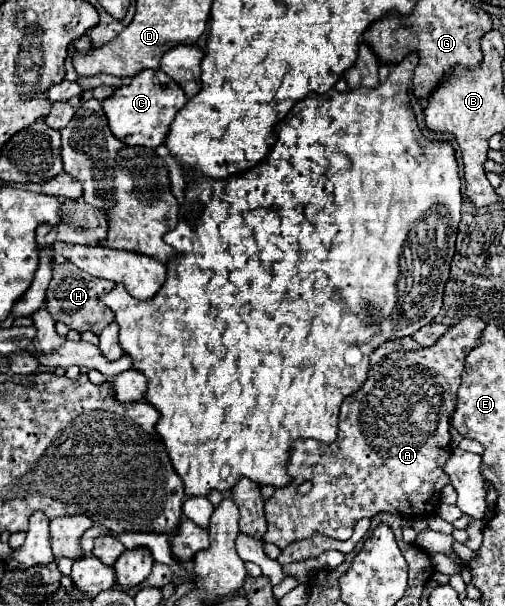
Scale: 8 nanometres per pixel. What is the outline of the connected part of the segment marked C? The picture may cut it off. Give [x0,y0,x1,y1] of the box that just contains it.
[101,70,187,148]

